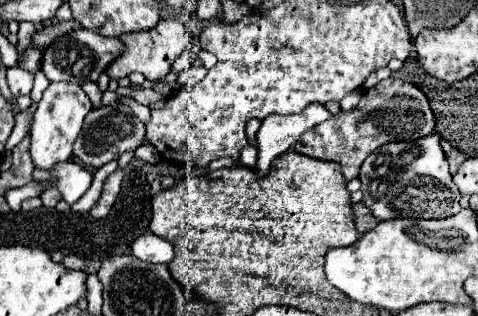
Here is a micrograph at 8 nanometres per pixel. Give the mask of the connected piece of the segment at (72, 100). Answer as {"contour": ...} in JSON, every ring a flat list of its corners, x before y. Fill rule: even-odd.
{"contour":[[59,81,51,83,33,115,33,127,31,127,31,159,35,167,41,167,49,171,57,161,67,161,71,157,71,147,77,135,81,133,83,119,85,115,93,109,87,93,81,89,79,83,69,83,69,81]]}

